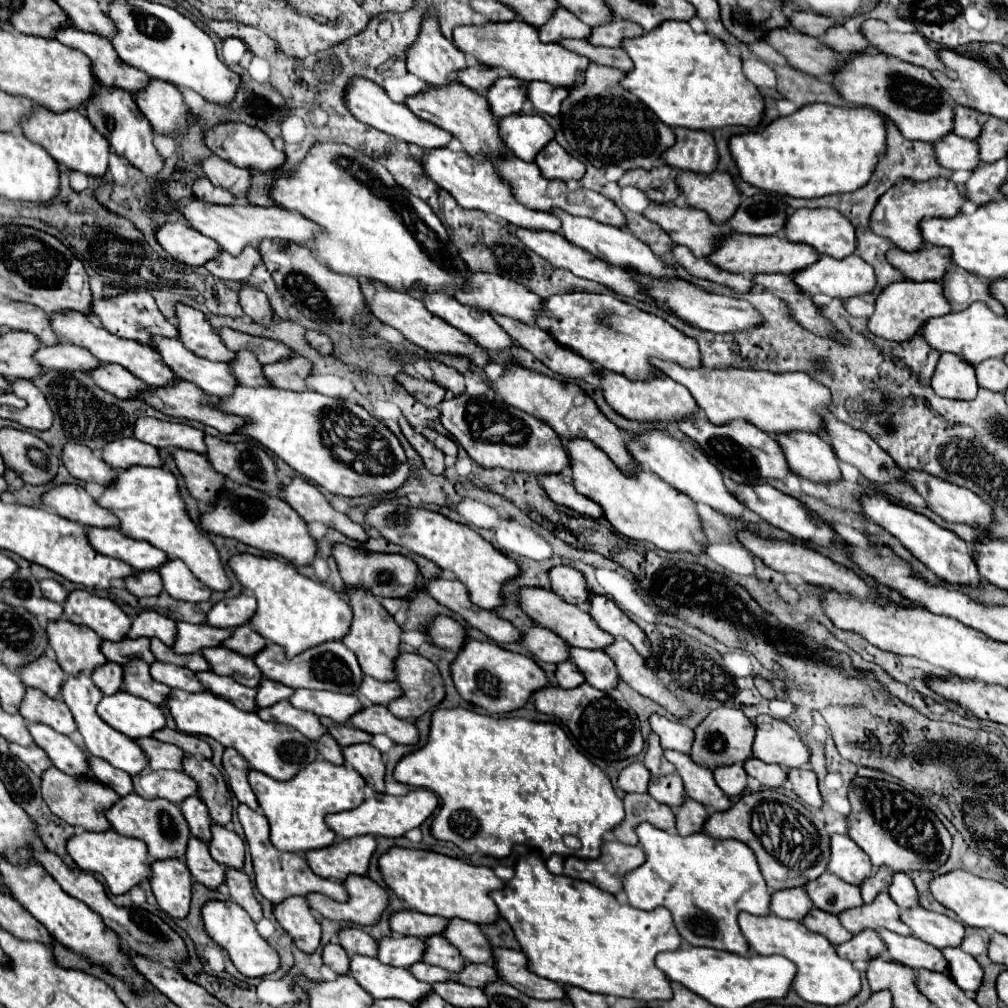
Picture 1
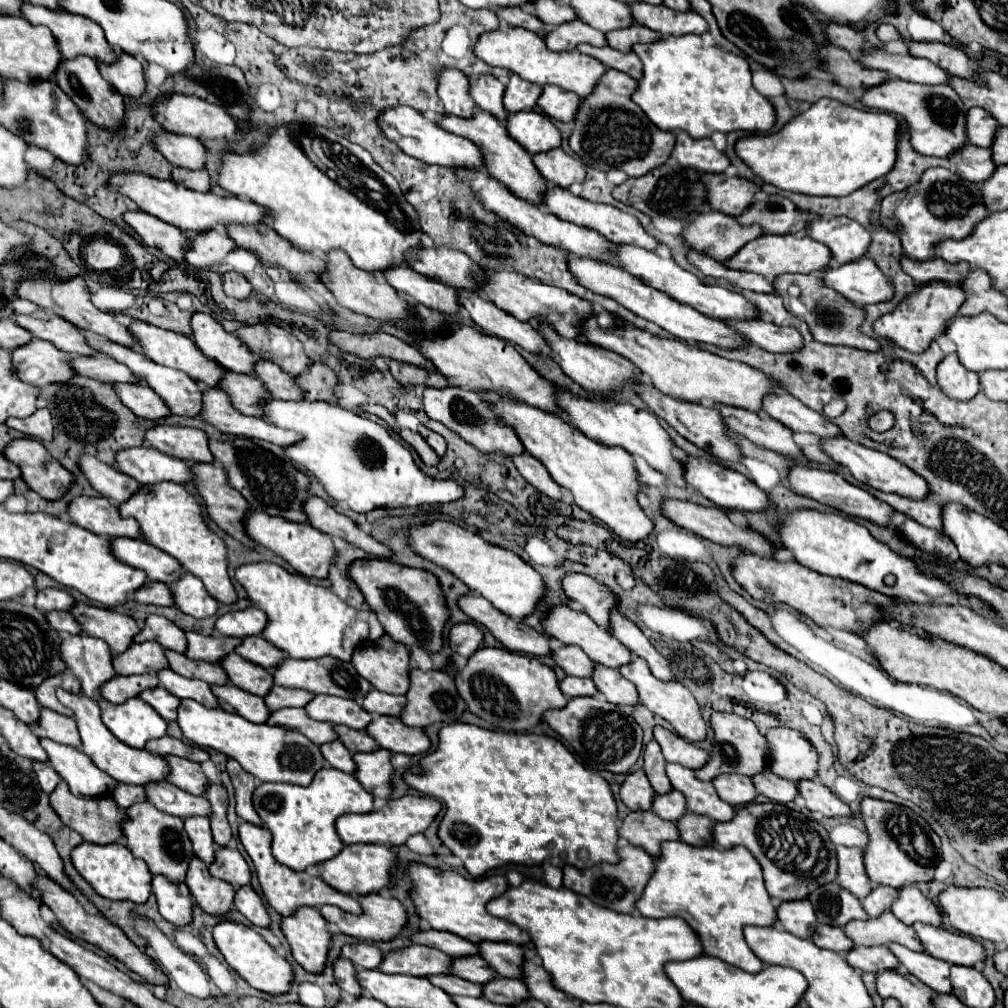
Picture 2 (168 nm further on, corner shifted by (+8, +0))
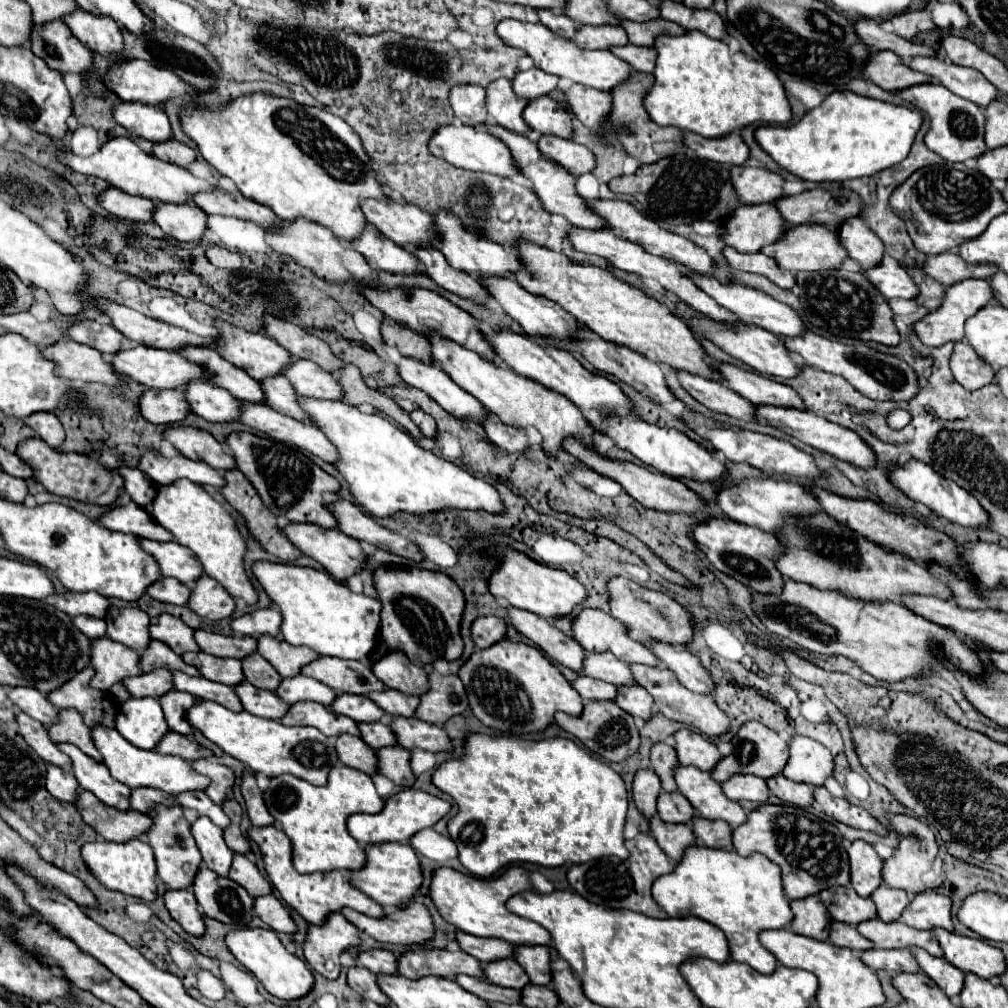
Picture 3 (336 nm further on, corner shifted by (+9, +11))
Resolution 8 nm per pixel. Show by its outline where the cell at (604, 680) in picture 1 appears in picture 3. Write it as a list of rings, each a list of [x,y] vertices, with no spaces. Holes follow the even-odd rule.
[[[623,686],[623,688],[619,688],[617,706],[623,708],[625,712],[629,712],[631,716],[637,716],[645,722],[651,720],[651,716],[655,714],[651,694],[647,694],[647,690],[643,686],[631,686],[631,688]]]

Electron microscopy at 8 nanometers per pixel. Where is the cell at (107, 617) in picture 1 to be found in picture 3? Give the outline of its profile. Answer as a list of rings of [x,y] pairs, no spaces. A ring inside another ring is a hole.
[[[111,608],[107,618],[107,636],[115,642],[121,642],[137,652],[143,652],[147,644],[151,642],[151,636],[147,632],[149,628],[149,616],[143,614],[137,608]]]

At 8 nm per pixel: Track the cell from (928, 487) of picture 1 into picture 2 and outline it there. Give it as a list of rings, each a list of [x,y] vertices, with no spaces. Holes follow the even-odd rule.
[[[836,437],[836,439],[826,439],[826,441],[822,441],[822,447],[824,447],[824,451],[826,451],[836,463],[848,467],[850,473],[852,473],[858,481],[868,483],[868,485],[874,487],[874,489],[880,489],[880,491],[886,491],[886,493],[898,493],[898,495],[908,497],[908,499],[928,499],[928,495],[932,495],[928,483],[924,483],[922,477],[918,477],[918,475],[916,475],[914,471],[910,471],[904,463],[900,463],[898,459],[894,459],[894,457],[890,457],[890,455],[886,455],[886,453],[880,453],[880,451],[876,451],[876,449],[868,449],[868,447],[860,445],[860,443],[852,443],[852,441],[848,441],[848,439],[844,439],[844,437],[842,437],[842,439],[840,439],[840,437]]]

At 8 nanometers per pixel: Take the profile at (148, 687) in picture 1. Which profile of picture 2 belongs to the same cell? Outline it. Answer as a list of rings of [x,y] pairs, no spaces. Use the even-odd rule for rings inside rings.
[[[152,687],[152,689],[144,689],[138,695],[142,701],[146,701],[148,705],[152,705],[166,721],[174,721],[176,719],[176,709],[180,705],[180,699],[176,699],[174,695],[170,695],[168,691],[164,691],[162,687]]]

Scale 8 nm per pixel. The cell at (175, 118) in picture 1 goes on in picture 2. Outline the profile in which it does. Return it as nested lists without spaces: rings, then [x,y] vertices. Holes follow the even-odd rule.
[[[122,53],[120,59],[112,65],[98,63],[100,73],[104,79],[120,93],[126,97],[142,97],[146,93],[146,77],[142,63],[138,59],[132,59],[130,55]]]

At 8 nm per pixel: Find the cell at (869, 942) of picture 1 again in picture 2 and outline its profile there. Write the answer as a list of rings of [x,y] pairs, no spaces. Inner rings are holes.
[[[876,945],[876,947],[854,947],[852,951],[846,953],[846,961],[858,969],[858,971],[870,971],[870,973],[880,973],[886,969],[896,969],[898,961],[896,957],[888,951],[886,945]]]

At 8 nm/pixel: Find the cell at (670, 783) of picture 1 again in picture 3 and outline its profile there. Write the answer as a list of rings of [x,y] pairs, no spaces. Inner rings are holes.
[[[661,792],[657,800],[657,816],[663,818],[663,822],[689,824],[695,816],[695,810],[681,792]]]

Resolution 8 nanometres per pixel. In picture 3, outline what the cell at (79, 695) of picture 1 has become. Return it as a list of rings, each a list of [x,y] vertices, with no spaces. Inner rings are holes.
[[[97,726],[97,728],[91,728],[91,736],[93,736],[97,750],[103,754],[103,762],[109,768],[111,776],[115,780],[123,782],[125,786],[129,786],[131,790],[135,790],[135,788],[157,788],[157,790],[163,790],[167,794],[177,796],[181,792],[193,792],[193,790],[201,792],[209,784],[209,780],[205,776],[197,774],[191,768],[191,764],[187,764],[179,756],[163,756],[159,752],[139,750],[131,742],[127,742],[123,736],[119,736],[117,730]]]

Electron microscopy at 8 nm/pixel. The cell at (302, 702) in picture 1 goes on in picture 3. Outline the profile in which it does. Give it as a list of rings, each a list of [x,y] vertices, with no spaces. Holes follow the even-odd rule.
[[[357,694],[337,696],[331,710],[337,714],[343,714],[343,716],[349,716],[359,724],[361,722],[379,722],[385,716],[385,712],[375,702],[371,702],[367,696],[357,696]]]

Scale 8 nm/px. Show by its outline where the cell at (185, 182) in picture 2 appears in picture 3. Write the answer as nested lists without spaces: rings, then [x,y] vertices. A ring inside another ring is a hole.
[[[171,138],[171,140],[165,140],[163,144],[155,144],[153,146],[153,154],[165,162],[173,162],[173,164],[179,164],[179,166],[187,166],[189,162],[195,160],[195,150],[191,150],[189,146],[181,144],[179,140]]]

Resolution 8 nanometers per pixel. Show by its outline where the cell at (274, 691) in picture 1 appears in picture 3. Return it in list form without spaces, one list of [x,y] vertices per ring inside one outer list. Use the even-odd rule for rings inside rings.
[[[295,676],[295,678],[285,678],[277,690],[277,696],[281,700],[285,700],[287,704],[297,704],[297,702],[319,702],[323,706],[331,706],[335,696],[339,696],[339,692],[335,692],[333,688],[327,688],[325,684],[321,684],[315,678],[309,676]]]

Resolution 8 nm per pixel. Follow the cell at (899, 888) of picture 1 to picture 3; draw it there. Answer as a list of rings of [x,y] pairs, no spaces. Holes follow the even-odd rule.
[[[923,892],[919,896],[911,896],[911,904],[903,912],[901,922],[919,930],[943,928],[953,932],[951,906],[953,902],[947,896],[937,892]]]

